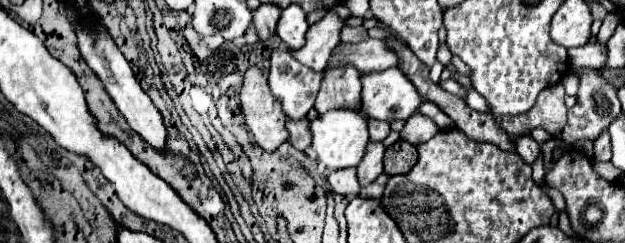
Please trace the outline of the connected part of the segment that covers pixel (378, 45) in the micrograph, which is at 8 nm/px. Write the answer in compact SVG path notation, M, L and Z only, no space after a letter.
M367 39L357 45L351 45L351 43L347 45L349 49L345 49L345 43L337 45L337 51L333 51L329 65L337 65L335 57L341 57L341 53L345 53L345 57L349 57L347 63L357 65L357 69L363 73L373 73L373 71L379 73L389 67L399 67L399 55L393 49L389 49L385 41Z

